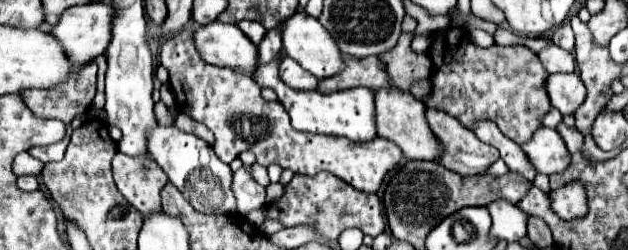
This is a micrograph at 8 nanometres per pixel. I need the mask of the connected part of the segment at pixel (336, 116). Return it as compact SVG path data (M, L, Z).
M274 60L270 64L258 66L254 72L254 80L258 82L258 86L272 88L278 94L278 100L290 112L290 118L292 118L292 124L296 130L314 132L314 134L344 136L344 138L350 138L354 142L370 142L378 136L376 116L374 116L374 90L352 88L352 90L342 90L342 92L334 92L334 94L294 90L280 80L278 64L274 64Z

